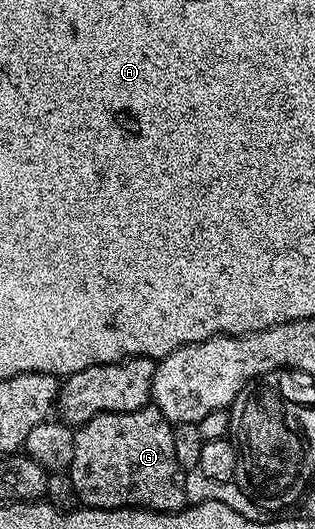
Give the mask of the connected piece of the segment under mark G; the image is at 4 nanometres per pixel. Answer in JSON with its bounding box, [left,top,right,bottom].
[68,407,185,511]

